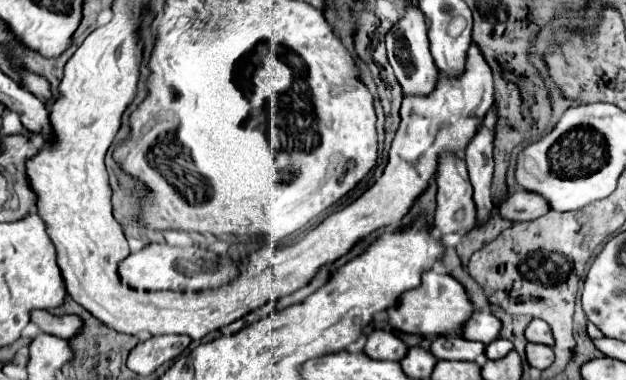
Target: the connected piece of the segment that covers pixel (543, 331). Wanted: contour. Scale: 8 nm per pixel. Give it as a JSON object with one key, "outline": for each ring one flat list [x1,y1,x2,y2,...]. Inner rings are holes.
{"outline":[[532,319,530,325,526,327,526,333,524,335,526,335,526,339,530,343,542,343,542,345,554,347,554,335,552,335,548,323,542,321,542,319]]}

